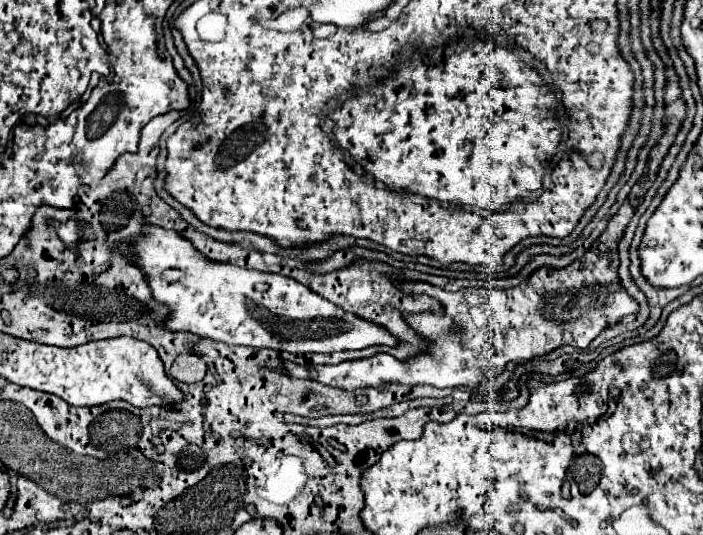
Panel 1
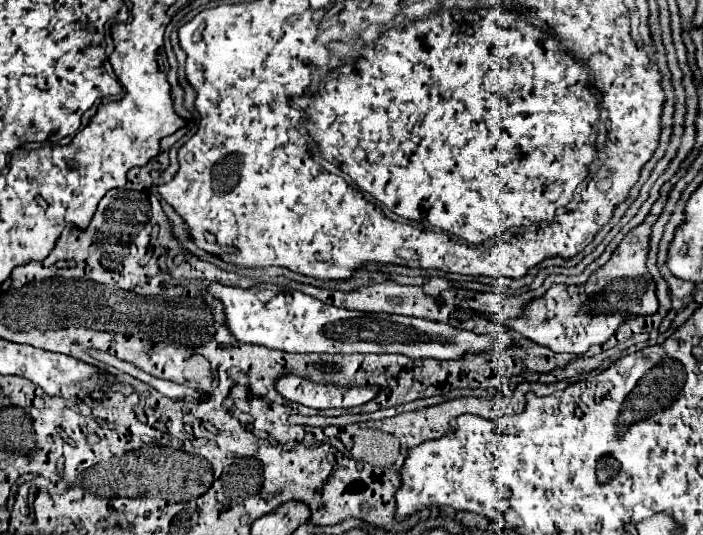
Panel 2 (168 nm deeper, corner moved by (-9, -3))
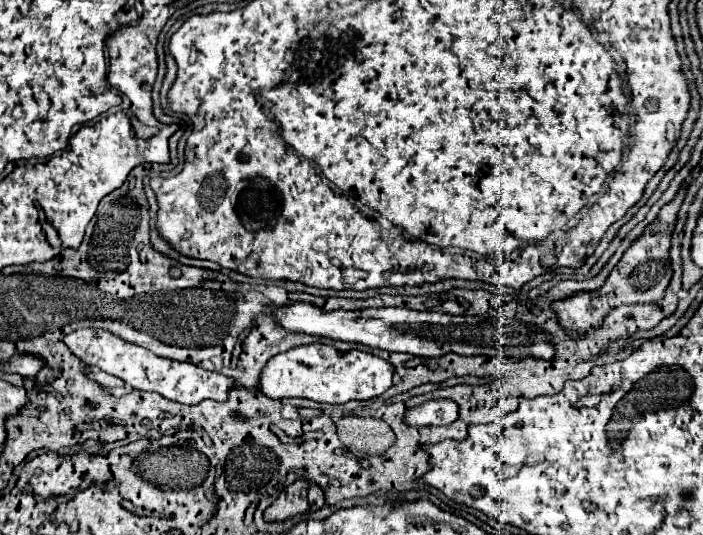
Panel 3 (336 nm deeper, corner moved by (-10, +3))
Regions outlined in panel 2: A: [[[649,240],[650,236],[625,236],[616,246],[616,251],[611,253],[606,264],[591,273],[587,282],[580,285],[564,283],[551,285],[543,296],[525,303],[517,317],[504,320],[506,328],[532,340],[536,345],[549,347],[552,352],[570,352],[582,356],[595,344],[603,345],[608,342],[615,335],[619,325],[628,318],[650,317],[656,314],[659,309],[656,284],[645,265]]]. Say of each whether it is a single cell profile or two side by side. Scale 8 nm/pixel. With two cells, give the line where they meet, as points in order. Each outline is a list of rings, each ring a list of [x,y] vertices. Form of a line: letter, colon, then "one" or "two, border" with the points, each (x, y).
A: one

